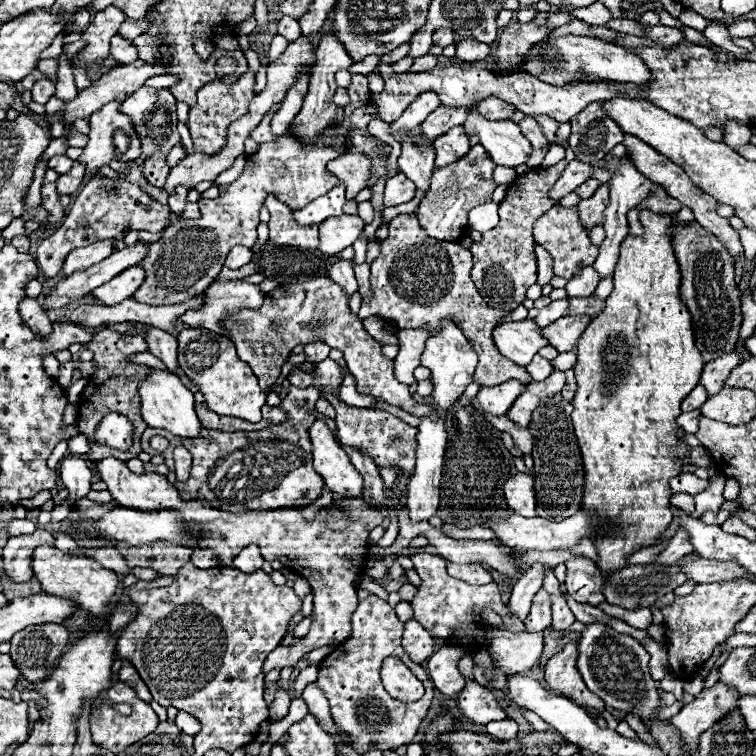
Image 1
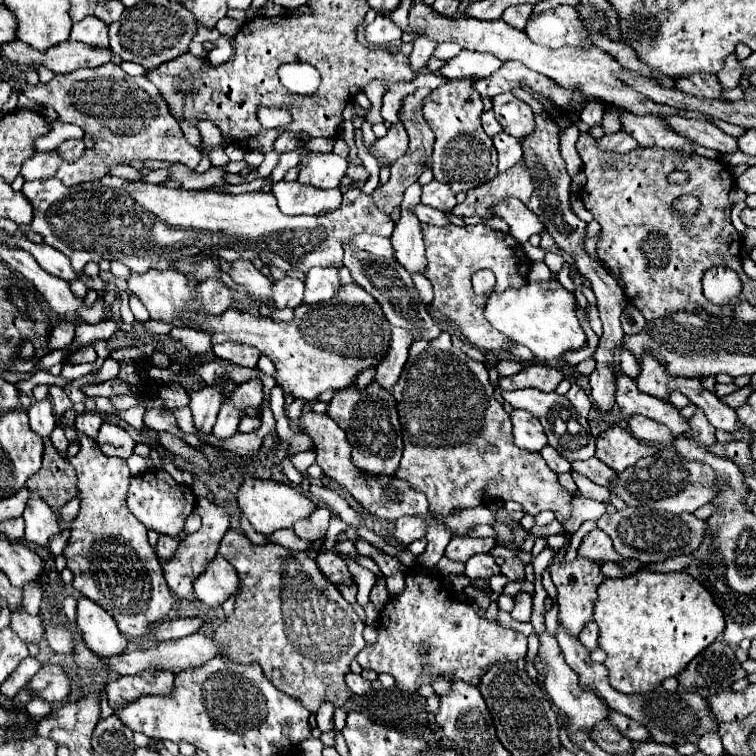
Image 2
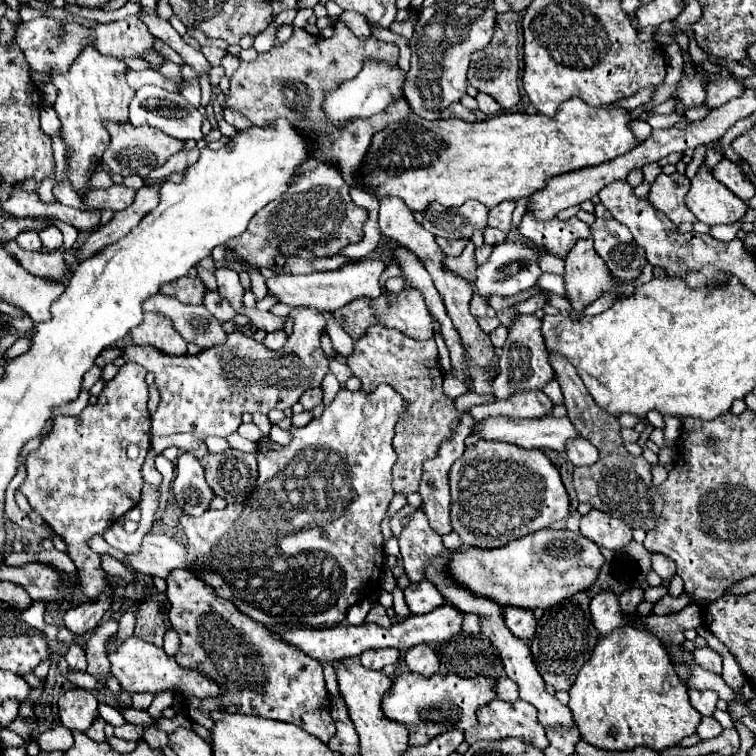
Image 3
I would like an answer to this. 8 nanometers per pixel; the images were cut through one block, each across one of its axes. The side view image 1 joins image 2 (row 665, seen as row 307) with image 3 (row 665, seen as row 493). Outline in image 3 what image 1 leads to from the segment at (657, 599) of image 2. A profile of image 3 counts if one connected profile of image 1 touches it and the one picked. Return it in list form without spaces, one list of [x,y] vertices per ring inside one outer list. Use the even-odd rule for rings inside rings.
[[[634,626],[616,628],[604,636],[588,664],[576,676],[568,702],[582,740],[602,750],[630,750],[646,746],[664,750],[692,736],[702,716],[688,700],[688,688],[680,682],[668,652],[650,632]]]

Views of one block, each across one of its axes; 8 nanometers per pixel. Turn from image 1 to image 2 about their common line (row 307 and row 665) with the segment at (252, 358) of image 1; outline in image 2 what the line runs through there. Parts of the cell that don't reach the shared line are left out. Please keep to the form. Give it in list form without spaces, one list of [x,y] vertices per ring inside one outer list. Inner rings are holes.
[[[230,530],[220,542],[218,554],[222,554],[236,568],[244,584],[242,598],[236,600],[234,614],[214,632],[216,640],[228,644],[228,652],[224,652],[224,656],[236,662],[258,662],[264,670],[264,676],[268,676],[268,680],[276,684],[276,688],[280,688],[288,696],[300,698],[300,702],[310,712],[318,712],[316,708],[320,708],[324,702],[342,706],[352,696],[352,692],[344,684],[344,674],[350,670],[350,662],[356,658],[356,654],[366,646],[362,638],[364,622],[358,618],[350,602],[344,600],[338,588],[326,580],[316,562],[310,560],[304,552],[288,550],[280,544],[256,546],[242,532]]]

